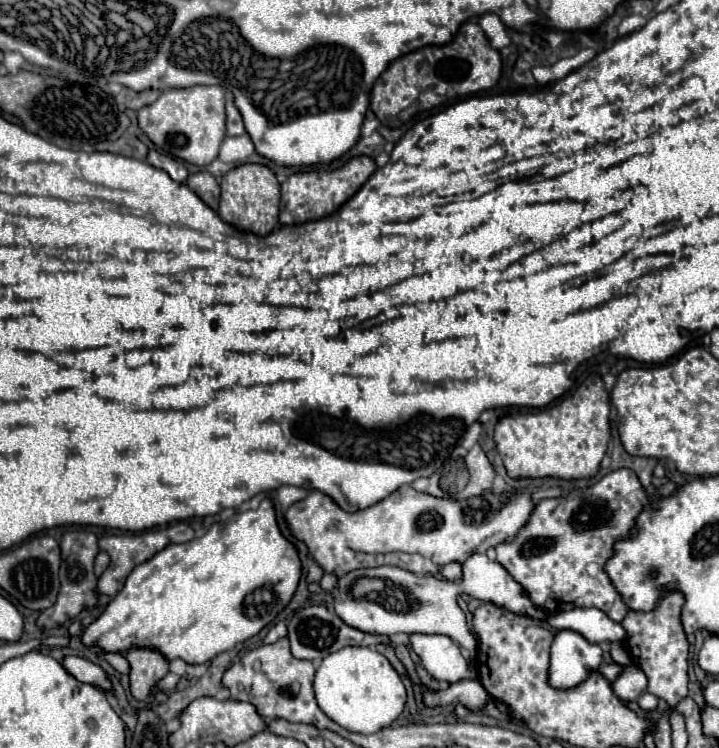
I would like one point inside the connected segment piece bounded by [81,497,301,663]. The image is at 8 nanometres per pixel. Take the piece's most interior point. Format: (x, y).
(189, 600)

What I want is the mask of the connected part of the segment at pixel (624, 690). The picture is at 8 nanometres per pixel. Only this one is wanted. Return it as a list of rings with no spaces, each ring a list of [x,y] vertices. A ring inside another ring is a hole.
[[[627,665],[619,673],[619,677],[613,681],[613,691],[623,701],[633,701],[639,697],[639,691],[645,691],[647,677],[637,665]],[[641,683],[641,685],[639,685]]]

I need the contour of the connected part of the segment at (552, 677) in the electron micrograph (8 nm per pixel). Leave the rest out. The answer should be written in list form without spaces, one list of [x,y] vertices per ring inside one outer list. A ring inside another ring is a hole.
[[[559,631],[551,645],[547,681],[553,689],[573,689],[599,669],[603,651],[575,631]]]

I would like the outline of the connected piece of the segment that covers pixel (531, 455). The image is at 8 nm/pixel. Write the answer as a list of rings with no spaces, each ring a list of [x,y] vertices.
[[[591,373],[575,393],[537,413],[505,415],[495,425],[497,451],[509,477],[593,477],[609,443],[609,393],[603,379]]]

